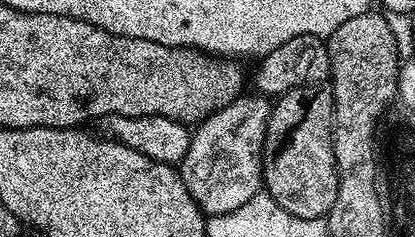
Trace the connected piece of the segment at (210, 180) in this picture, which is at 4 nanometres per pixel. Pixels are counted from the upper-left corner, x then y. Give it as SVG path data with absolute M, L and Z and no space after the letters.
M242 94L196 125L189 137L189 149L181 159L179 171L191 198L206 217L237 210L263 188L265 135L271 104L264 95Z

